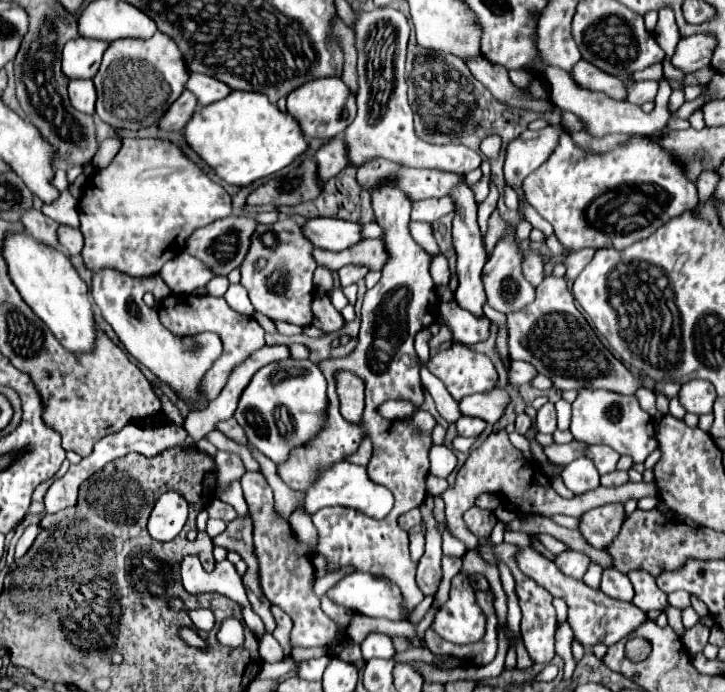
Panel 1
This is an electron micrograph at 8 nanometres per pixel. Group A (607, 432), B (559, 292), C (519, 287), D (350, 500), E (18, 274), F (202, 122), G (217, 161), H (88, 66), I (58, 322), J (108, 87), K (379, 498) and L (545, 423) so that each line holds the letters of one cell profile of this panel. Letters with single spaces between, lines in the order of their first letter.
A
B
C
D K
E I
F G
H
J
L

